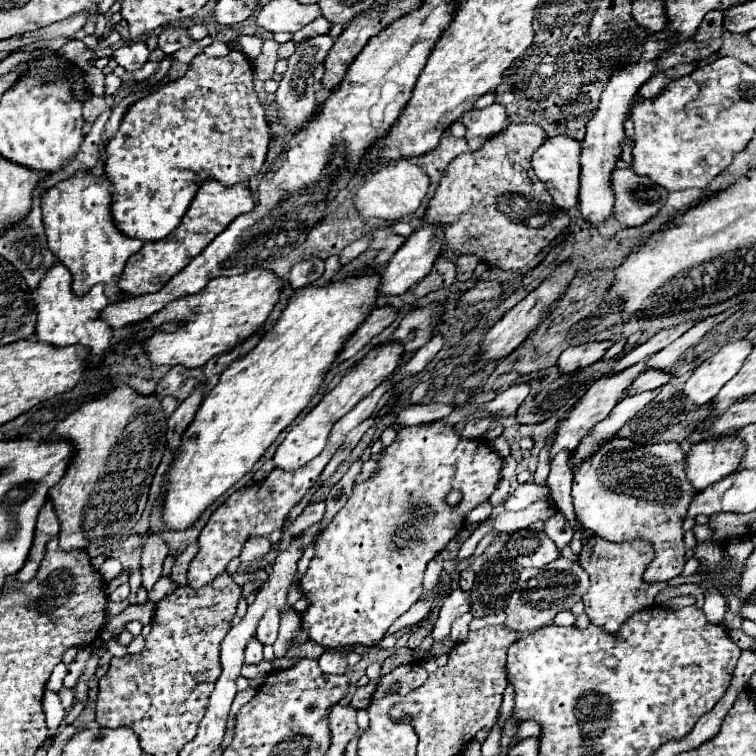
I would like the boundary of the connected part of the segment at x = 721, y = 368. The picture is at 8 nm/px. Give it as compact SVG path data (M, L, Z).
M739 339L721 347L713 357L705 359L687 379L683 393L697 405L711 401L719 389L741 369L743 361L751 353L753 343Z

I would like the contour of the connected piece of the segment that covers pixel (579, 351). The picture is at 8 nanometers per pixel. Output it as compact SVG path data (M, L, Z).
M593 341L593 343L569 347L559 355L557 365L561 371L567 371L567 373L585 369L585 367L593 365L595 361L599 361L605 355L605 351L611 347L613 347L613 341Z

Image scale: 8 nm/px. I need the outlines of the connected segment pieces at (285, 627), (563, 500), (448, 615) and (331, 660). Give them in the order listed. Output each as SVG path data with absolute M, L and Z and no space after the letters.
M285 603L281 609L281 621L279 621L279 635L277 635L277 641L273 645L273 651L275 651L275 657L283 657L291 645L291 639L295 637L295 633L299 631L299 625L301 625L301 617L299 613L293 609L291 603Z
M559 453L551 461L551 473L547 479L547 487L551 491L551 497L557 509L569 519L571 525L575 525L577 519L575 519L573 503L571 503L571 481L573 481L573 473L569 469L569 455Z
M455 589L451 591L445 599L443 599L443 605L441 605L441 611L439 611L439 617L437 617L437 623L435 623L435 629L433 629L433 639L435 641L441 641L443 637L449 637L449 629L451 629L451 623L453 619L457 619L459 615L467 613L471 607L471 599L465 591L461 589Z
M325 651L319 659L319 667L325 671L325 673L345 673L347 671L347 657L337 653L337 651Z

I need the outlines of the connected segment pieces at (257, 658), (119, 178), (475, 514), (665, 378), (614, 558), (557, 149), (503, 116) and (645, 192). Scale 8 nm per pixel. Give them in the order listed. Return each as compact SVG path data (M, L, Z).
M253 637L253 639L247 643L247 649L245 649L245 663L257 665L257 663L261 663L261 661L263 661L263 645L259 643L257 637Z
M235 49L217 59L207 57L205 53L197 55L183 79L155 89L131 105L117 135L107 143L105 175L113 185L111 215L115 227L123 235L139 241L165 239L181 223L181 217L203 181L217 179L229 187L255 177L263 167L269 141L265 109L255 95L253 73L247 57Z
M487 501L470 511L466 517L466 521L471 524L483 522L491 515L491 512L492 505L489 501Z
M655 369L655 371L647 371L643 375L639 375L639 379L635 381L635 385L627 391L627 395L633 395L633 393L643 393L643 391L653 391L653 389L659 389L663 387L665 383L669 383L673 379L673 375L669 371L661 371L661 369Z
M589 535L589 541L579 553L579 565L589 573L591 587L583 595L585 613L593 625L599 625L607 633L617 633L621 623L631 617L631 613L653 605L655 595L663 589L659 585L643 583L643 571L655 559L655 549L645 539L635 539L633 543L611 543L597 535Z
M559 135L553 139L547 139L533 155L533 169L537 177L547 185L549 191L553 191L555 205L569 211L577 205L579 195L579 165L581 157L581 145L579 141Z
M493 103L491 107L485 107L485 109L471 109L461 117L461 121L467 127L465 139L473 151L481 149L485 141L499 135L509 125L507 111L499 103Z
M631 167L617 169L613 175L615 219L625 227L647 223L665 203L665 189L651 179L637 175Z

